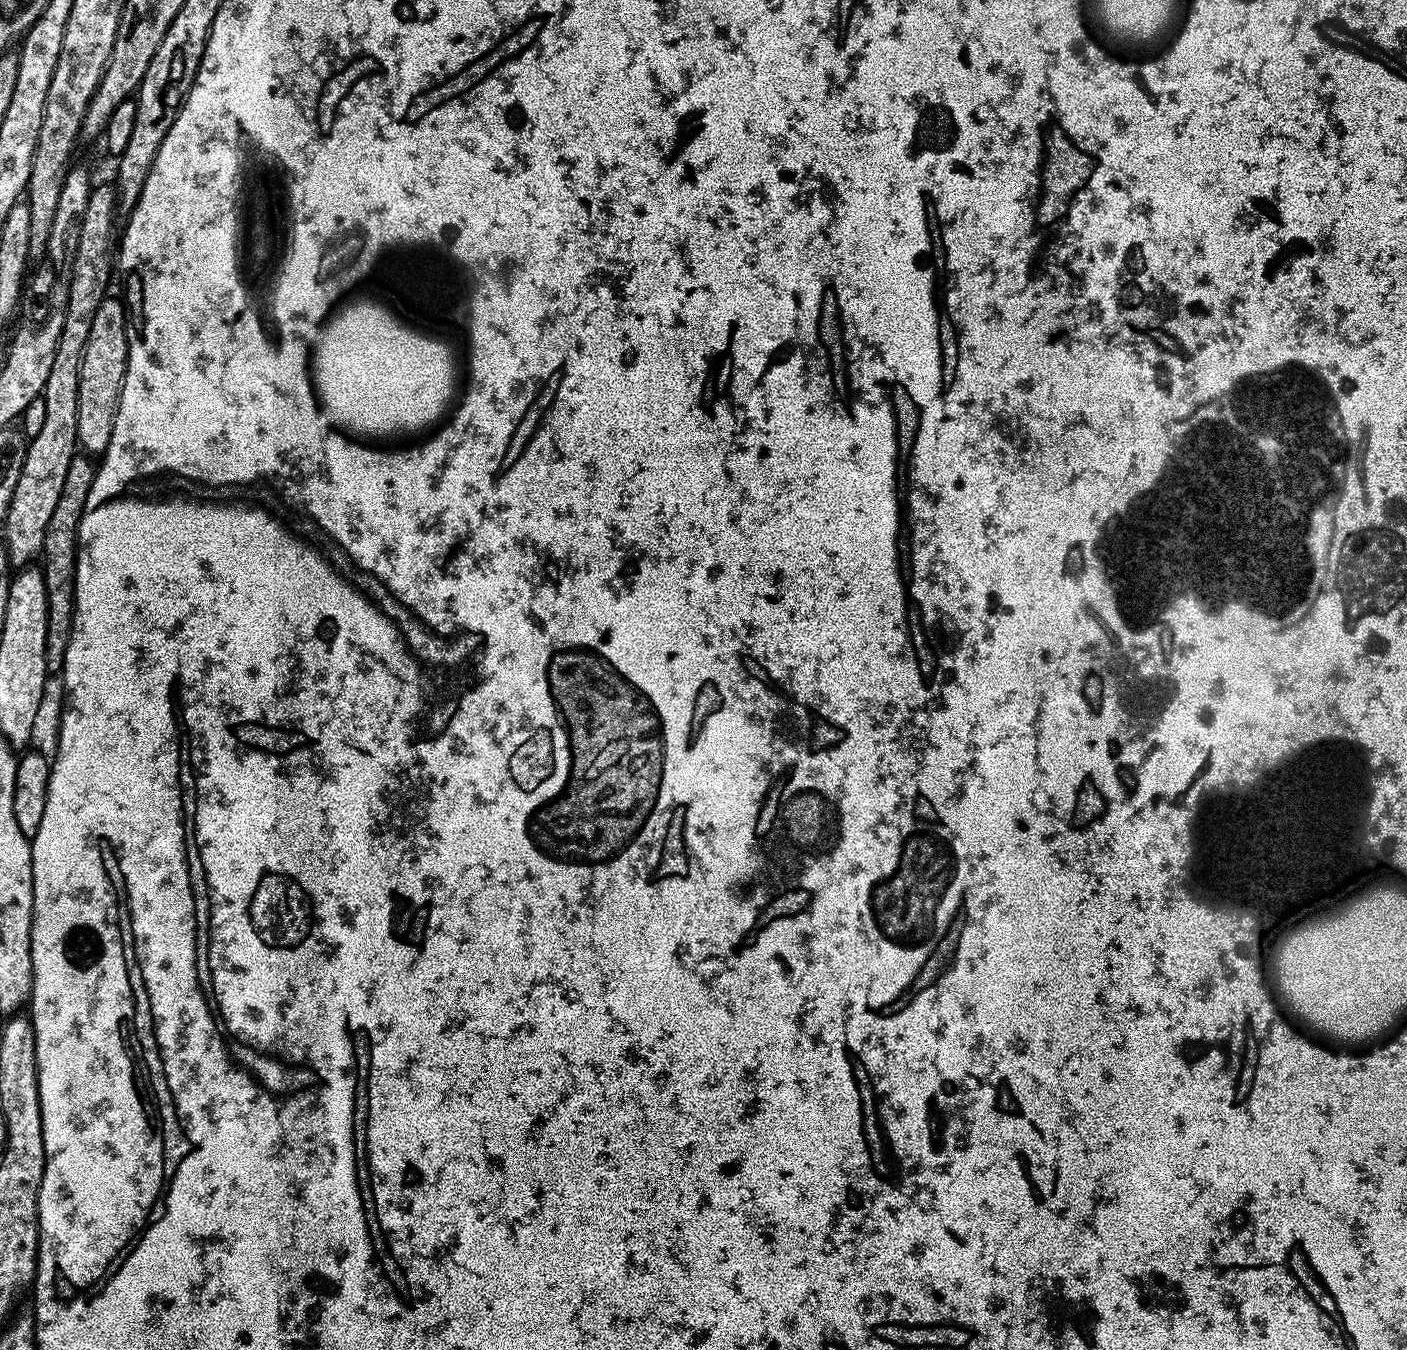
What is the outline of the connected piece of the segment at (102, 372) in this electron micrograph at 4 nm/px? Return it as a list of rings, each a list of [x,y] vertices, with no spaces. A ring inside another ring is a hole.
[[[105,298],[102,306],[94,313],[94,322],[90,326],[90,338],[82,354],[82,366],[78,370],[78,424],[76,443],[85,453],[103,454],[110,446],[110,434],[114,430],[114,418],[120,401],[120,391],[128,369],[128,314],[123,299]]]

